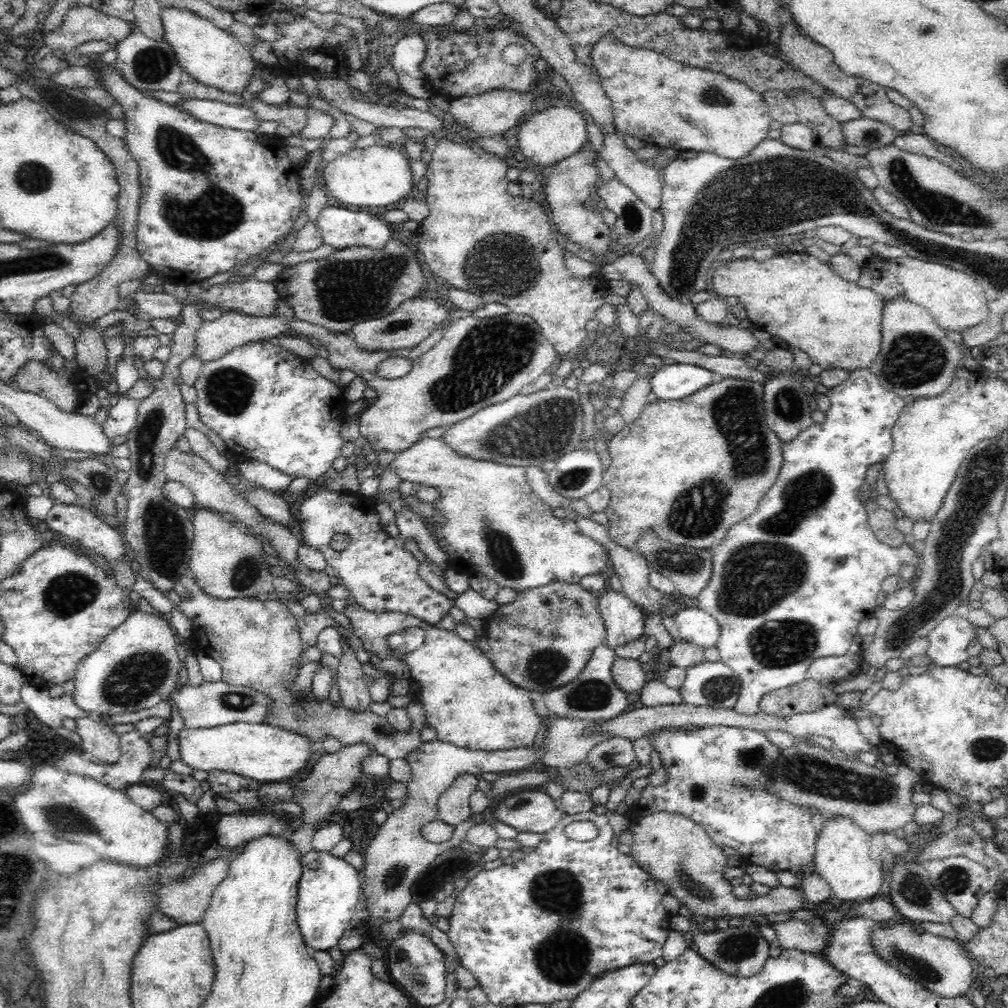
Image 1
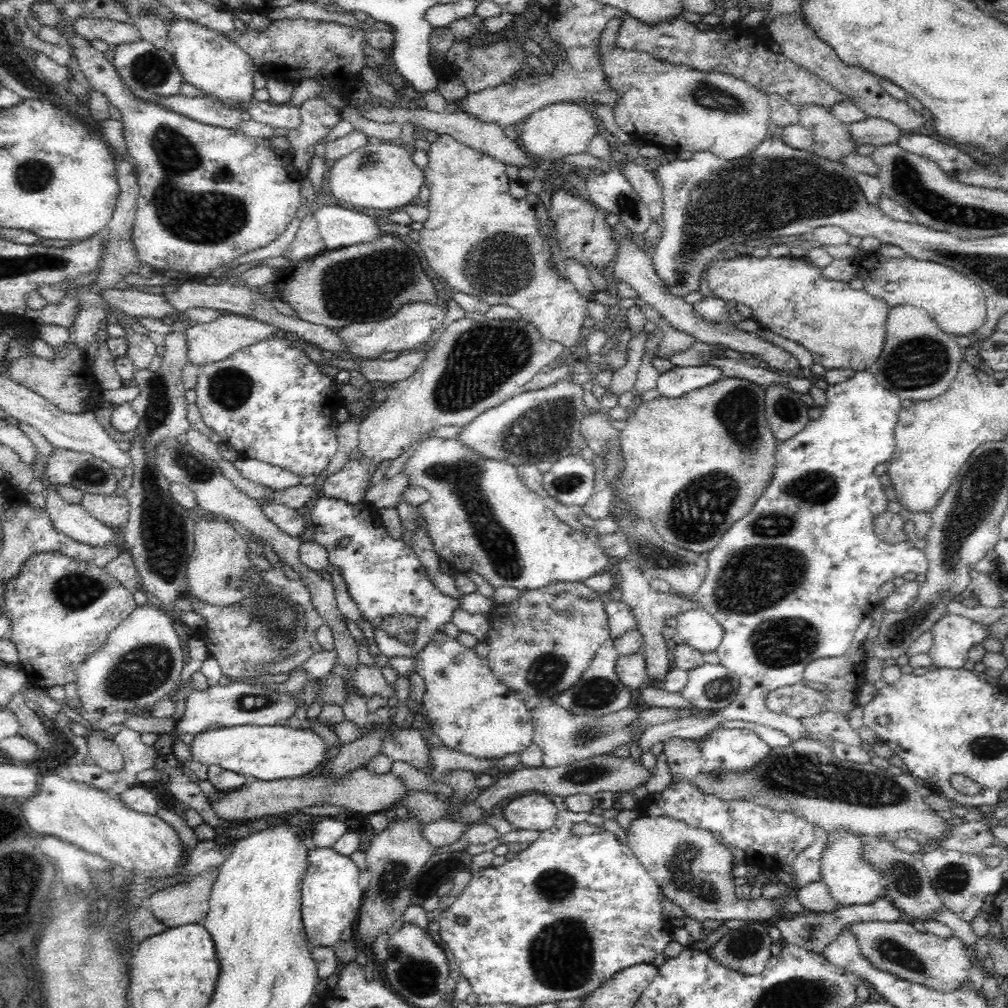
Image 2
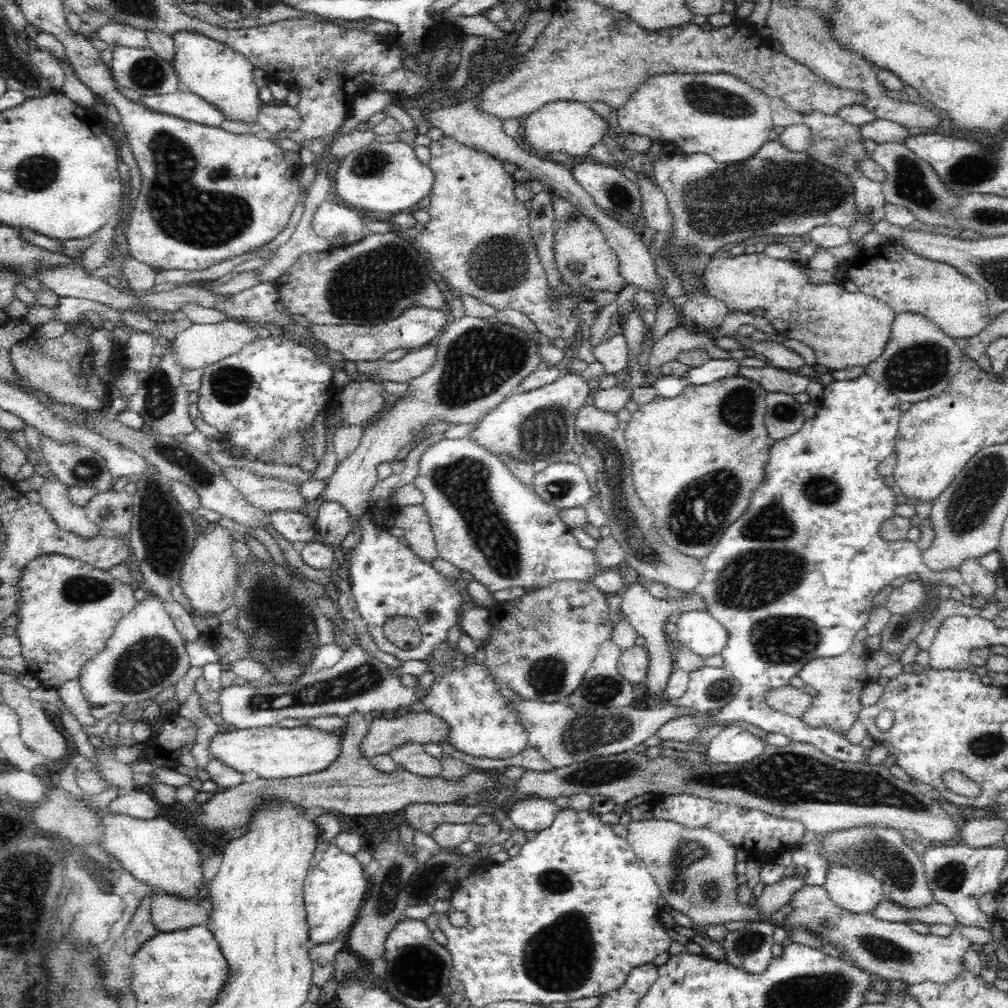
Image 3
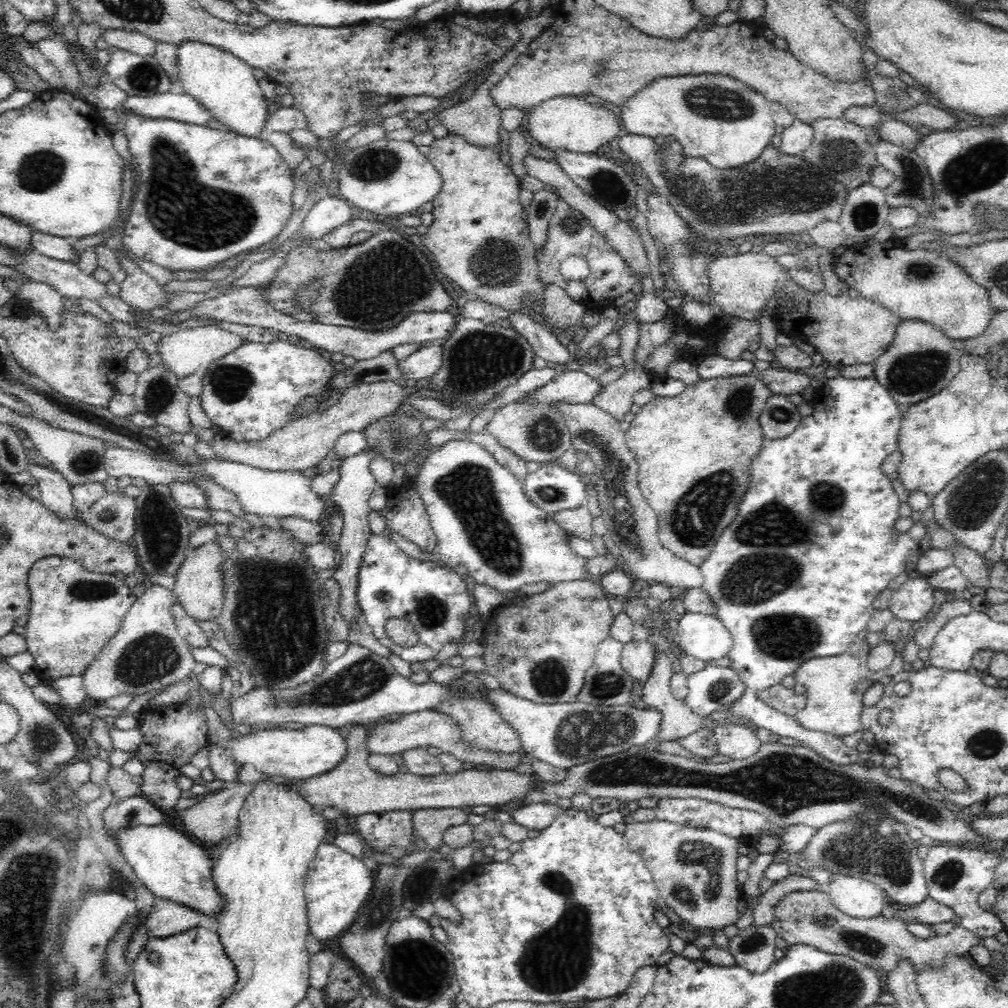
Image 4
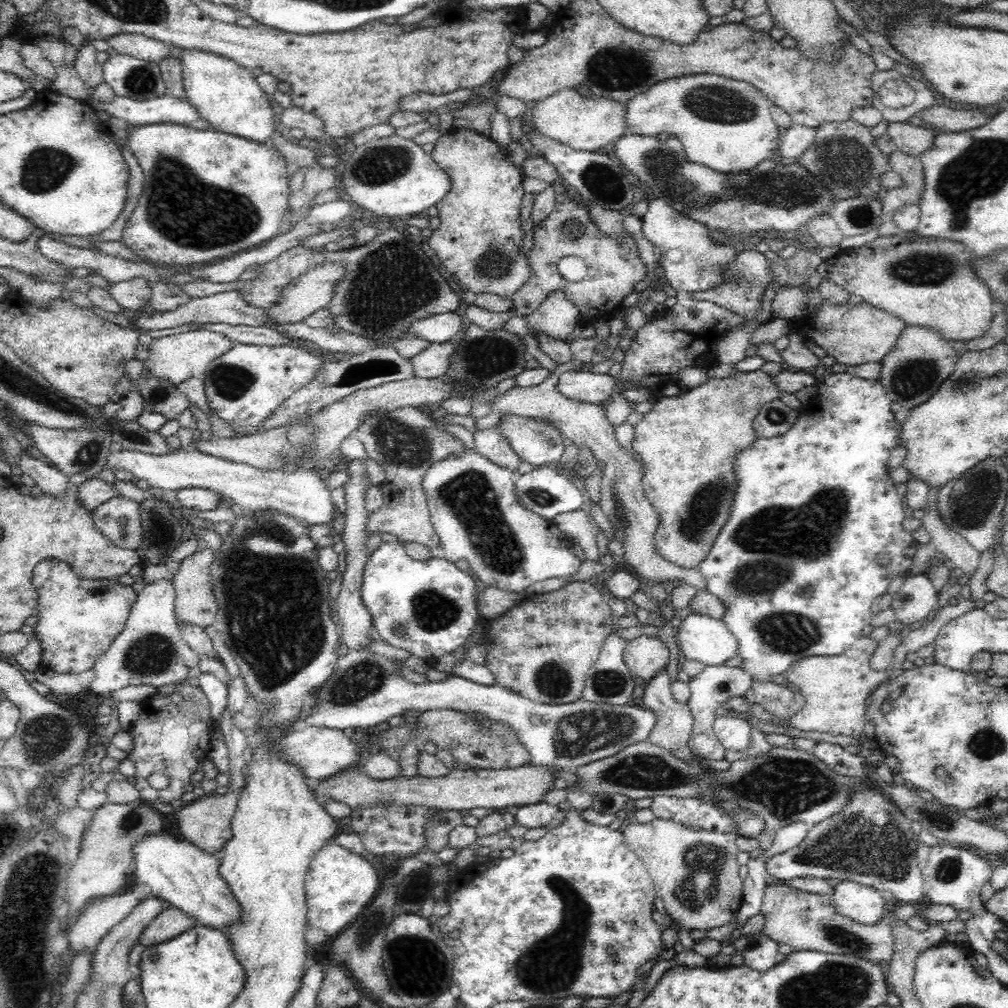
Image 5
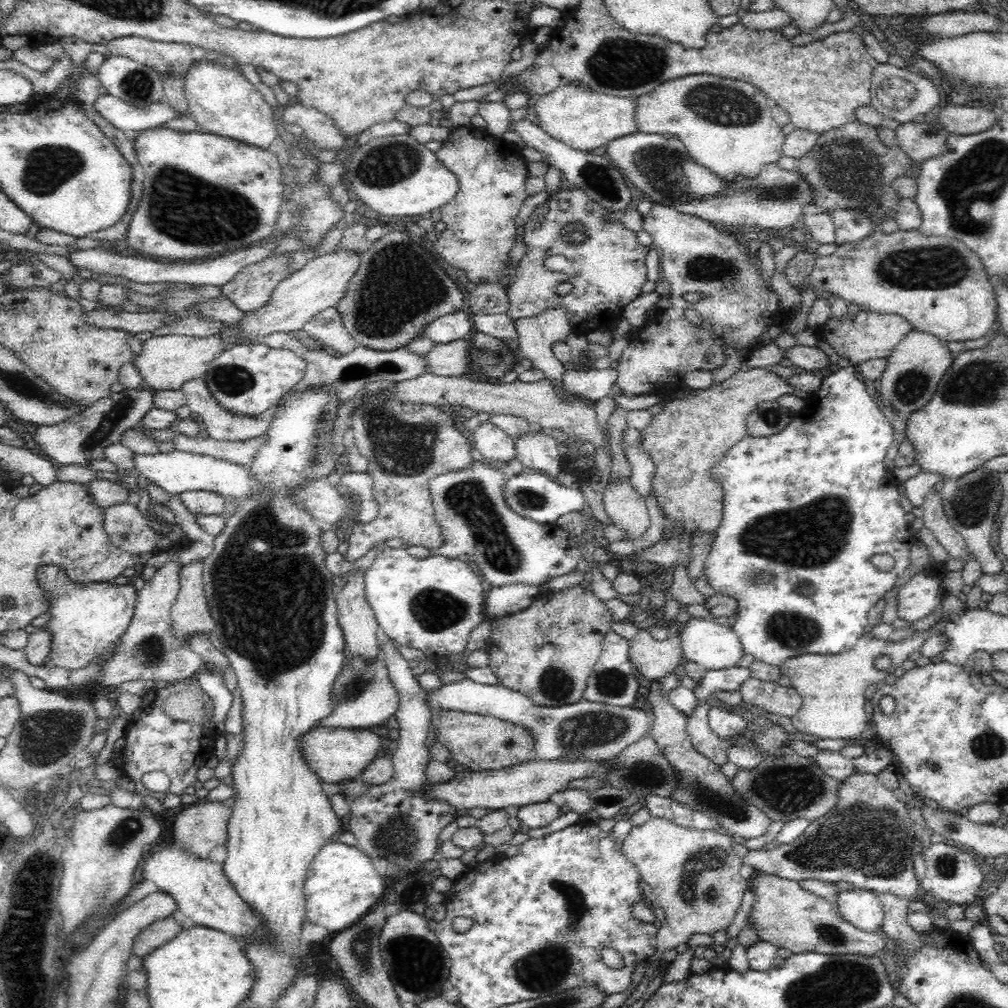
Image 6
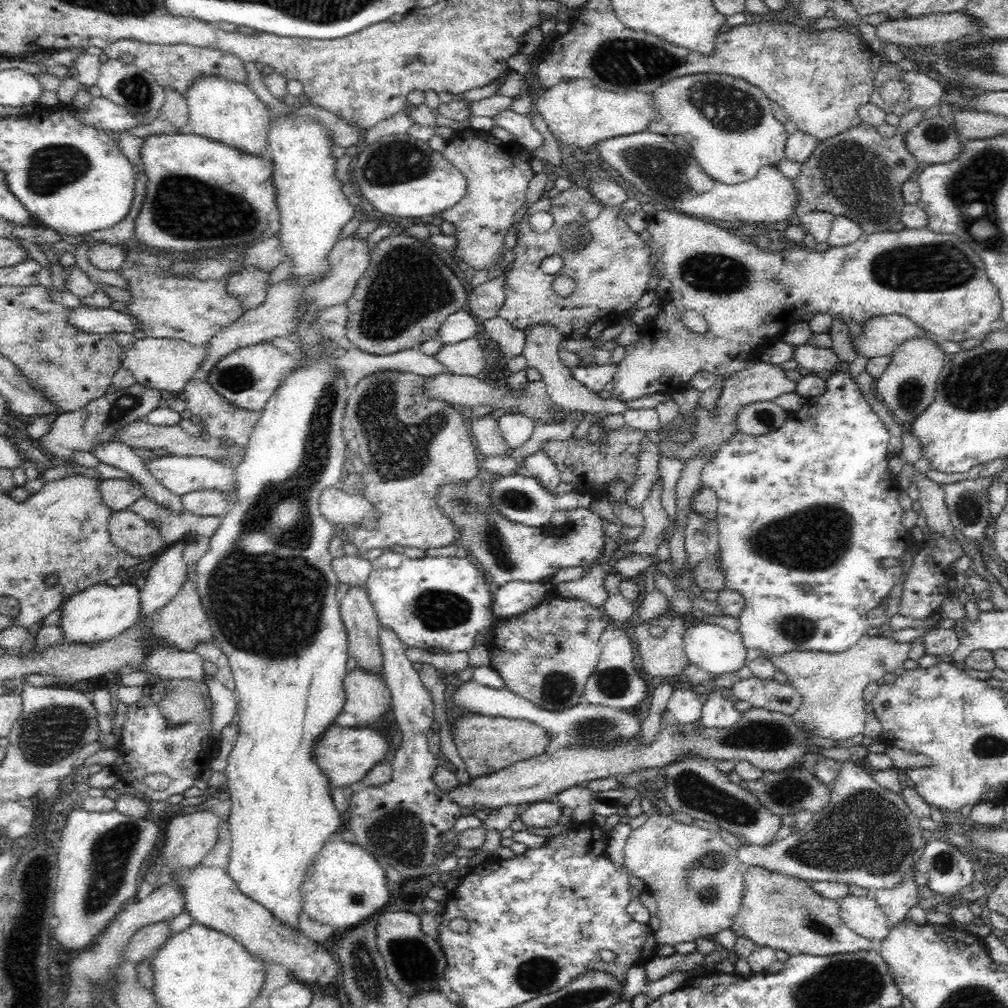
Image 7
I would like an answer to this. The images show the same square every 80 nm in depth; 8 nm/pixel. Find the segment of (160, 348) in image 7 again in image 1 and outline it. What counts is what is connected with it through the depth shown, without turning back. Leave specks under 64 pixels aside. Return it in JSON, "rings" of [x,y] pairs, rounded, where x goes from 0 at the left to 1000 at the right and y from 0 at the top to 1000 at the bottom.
{"rings":[[[276,294],[273,297],[273,310],[267,313],[252,313],[235,309],[226,310],[220,315],[210,317],[210,319],[202,319],[202,323],[193,333],[196,343],[192,353],[198,353],[203,358],[212,358],[223,353],[226,349],[232,348],[232,345],[257,337],[272,335],[272,333],[286,333],[292,327],[288,324],[290,317],[294,317],[292,307],[284,301],[284,298],[278,297]]]}

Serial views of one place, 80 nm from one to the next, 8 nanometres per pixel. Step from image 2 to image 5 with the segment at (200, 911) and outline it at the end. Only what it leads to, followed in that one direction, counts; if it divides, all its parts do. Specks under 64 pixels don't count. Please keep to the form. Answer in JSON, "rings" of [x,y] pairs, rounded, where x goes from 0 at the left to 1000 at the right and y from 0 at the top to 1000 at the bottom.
{"rings":[[[167,898],[141,924],[138,936],[143,938],[147,937],[159,937],[159,935],[167,934],[181,927],[181,925],[185,925],[185,922],[192,921],[196,917],[202,918],[199,915],[195,915],[193,911],[185,908],[185,906],[181,906],[179,902]]]}

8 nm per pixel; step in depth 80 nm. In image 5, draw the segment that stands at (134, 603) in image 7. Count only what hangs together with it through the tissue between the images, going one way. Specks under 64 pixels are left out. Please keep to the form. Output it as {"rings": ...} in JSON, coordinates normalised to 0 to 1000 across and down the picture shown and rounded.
{"rings":[[[57,555],[39,557],[31,567],[31,578],[36,586],[36,619],[29,628],[42,642],[40,664],[58,669],[89,665],[97,651],[121,627],[136,592],[131,580],[119,578],[117,572],[81,573],[69,560]]]}

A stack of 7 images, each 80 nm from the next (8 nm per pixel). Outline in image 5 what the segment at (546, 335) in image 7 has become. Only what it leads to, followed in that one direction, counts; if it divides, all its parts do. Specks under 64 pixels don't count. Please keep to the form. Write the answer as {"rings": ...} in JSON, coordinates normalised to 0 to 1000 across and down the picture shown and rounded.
{"rings":[[[550,288],[539,298],[538,302],[534,304],[534,307],[530,311],[524,312],[524,313],[512,313],[509,315],[506,315],[506,317],[502,319],[501,327],[509,329],[514,333],[518,333],[520,340],[522,340],[522,346],[524,346],[525,353],[530,354],[538,364],[548,369],[554,361],[550,360],[546,355],[542,354],[542,351],[539,351],[535,347],[533,337],[524,330],[525,326],[528,326],[528,328],[539,329],[544,333],[548,333],[550,336],[560,338],[563,331],[574,323],[575,320],[575,310],[573,309],[573,306],[571,306],[571,303],[562,297],[562,293],[560,293],[558,288]]]}

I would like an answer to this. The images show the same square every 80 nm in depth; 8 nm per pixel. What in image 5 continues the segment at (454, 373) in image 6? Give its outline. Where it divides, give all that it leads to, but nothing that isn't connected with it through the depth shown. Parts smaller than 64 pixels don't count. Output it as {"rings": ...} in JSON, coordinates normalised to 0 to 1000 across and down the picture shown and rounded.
{"rings":[[[447,339],[429,340],[414,353],[406,356],[409,373],[413,375],[438,375],[445,364],[445,354],[449,353],[450,343]]]}

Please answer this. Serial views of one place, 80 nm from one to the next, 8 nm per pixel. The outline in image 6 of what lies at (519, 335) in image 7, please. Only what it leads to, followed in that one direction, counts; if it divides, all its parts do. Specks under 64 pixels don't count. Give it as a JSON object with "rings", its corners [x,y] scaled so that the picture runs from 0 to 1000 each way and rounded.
{"rings":[[[468,312],[466,317],[472,328],[478,328],[486,333],[504,339],[508,348],[515,346],[515,339],[511,333],[511,324],[504,312]]]}

